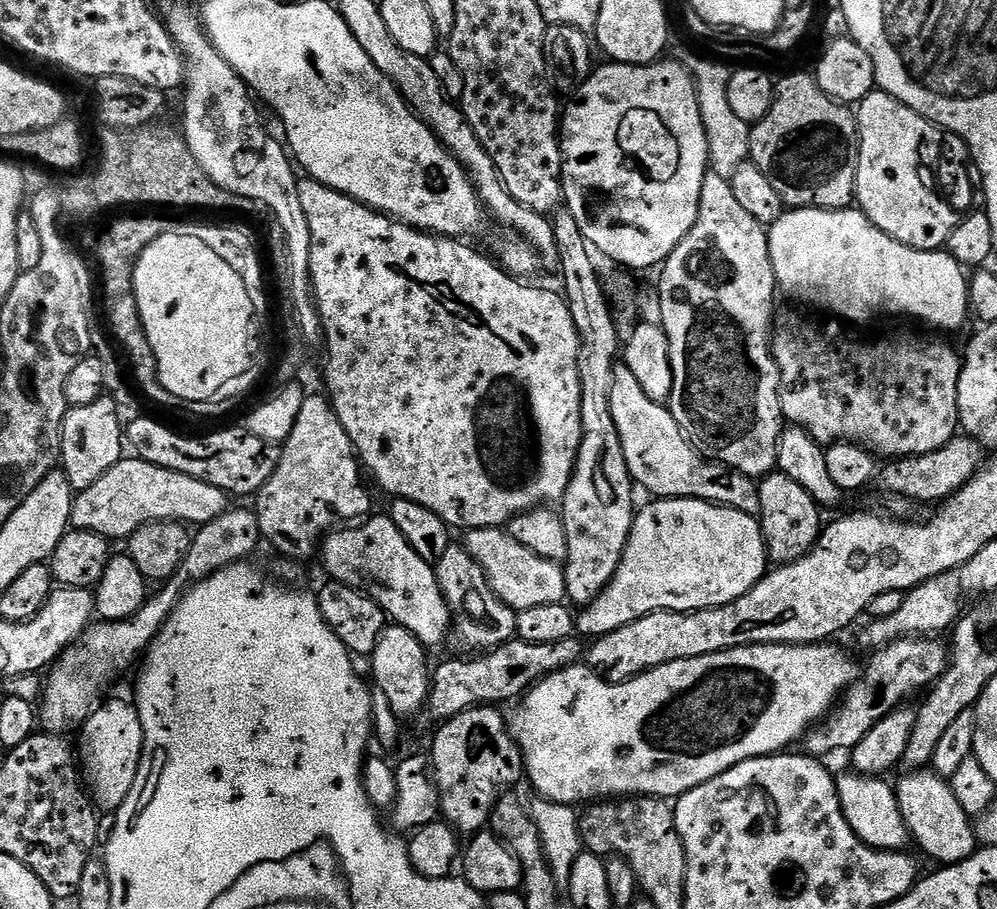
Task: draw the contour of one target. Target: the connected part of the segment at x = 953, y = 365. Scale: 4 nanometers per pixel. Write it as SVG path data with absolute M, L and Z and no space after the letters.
M792 316L784 325L775 329L770 341L772 357L780 371L780 409L789 425L806 430L816 441L825 446L837 442L857 444L865 448L877 458L903 458L906 456L921 456L934 450L942 450L946 442L958 435L960 428L960 411L958 410L958 382L962 367L961 357L948 344L940 340L919 340L916 336L896 336L893 340L872 340L869 344L855 344L852 340L839 340L832 332L823 332L812 324L807 324L800 316Z

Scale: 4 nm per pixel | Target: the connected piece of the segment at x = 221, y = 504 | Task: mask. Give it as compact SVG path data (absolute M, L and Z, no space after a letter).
M122 458L94 486L75 493L72 501L72 528L81 528L94 534L102 534L110 542L127 541L129 536L147 524L163 524L165 522L179 522L185 526L199 526L218 518L218 514L227 512L230 507L230 497L218 486L210 486L198 478L190 478L186 474L178 474L169 468L154 466L145 460Z

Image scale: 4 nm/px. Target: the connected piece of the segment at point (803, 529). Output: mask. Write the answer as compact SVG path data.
M779 470L763 477L758 484L760 490L760 529L764 531L764 546L768 549L768 559L773 565L793 564L816 546L822 531L820 505L794 482L785 472Z

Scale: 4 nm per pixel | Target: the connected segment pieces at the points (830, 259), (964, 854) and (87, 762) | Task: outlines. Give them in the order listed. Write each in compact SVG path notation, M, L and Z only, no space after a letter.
M794 208L785 211L784 215L778 218L768 228L768 245L770 246L770 262L776 275L776 282L781 293L789 292L796 300L809 304L812 308L821 308L824 312L833 312L840 320L849 320L852 324L868 324L879 316L909 316L912 320L921 320L940 332L951 332L956 334L960 328L967 325L970 320L970 309L968 307L968 280L965 269L957 260L949 258L943 251L923 252L914 250L894 238L890 238L874 222L864 219L863 212L859 210L829 210L827 208Z
M916 770L912 776L904 776L895 785L896 801L902 810L902 818L908 827L908 835L926 855L937 860L937 865L947 866L969 860L977 851L978 841L973 817L962 810L958 798L954 798L951 783L932 770Z
M108 700L96 705L88 721L79 729L78 767L85 789L101 813L119 813L134 786L138 766L144 749L142 722L136 713L135 703L124 700Z

